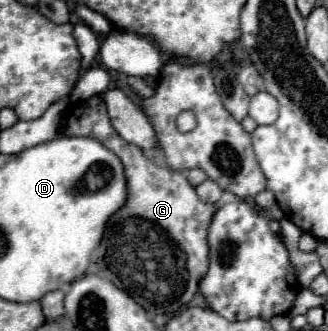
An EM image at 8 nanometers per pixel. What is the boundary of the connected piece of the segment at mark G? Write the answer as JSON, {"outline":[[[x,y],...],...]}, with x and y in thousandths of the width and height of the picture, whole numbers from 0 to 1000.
{"outline":[[[271,293],[259,305],[216,311],[186,360],[186,402],[204,414],[271,414],[338,450],[375,492],[381,541],[387,541],[387,607],[381,619],[338,650],[326,668],[320,710],[308,740],[290,752],[284,782],[302,801],[302,831],[332,843],[351,867],[393,885],[436,934],[460,952],[479,946],[540,946],[570,927],[570,915],[601,885],[607,843],[631,825],[637,807],[637,746],[631,746],[631,674],[643,674],[643,650],[655,644],[655,619],[619,613],[595,565],[570,547],[570,535],[546,517],[515,517],[460,486],[430,444],[375,426],[357,396],[338,384],[320,305],[308,293]]]}

